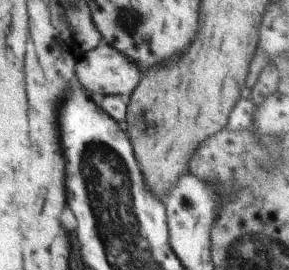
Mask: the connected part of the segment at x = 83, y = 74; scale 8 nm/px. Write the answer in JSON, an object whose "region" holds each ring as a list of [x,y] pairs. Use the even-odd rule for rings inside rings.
{"region":[[[107,42],[99,43],[95,49],[84,52],[84,56],[75,65],[77,81],[81,83],[88,97],[94,100],[99,96],[131,95],[142,76],[143,73],[135,62],[119,53]]]}

